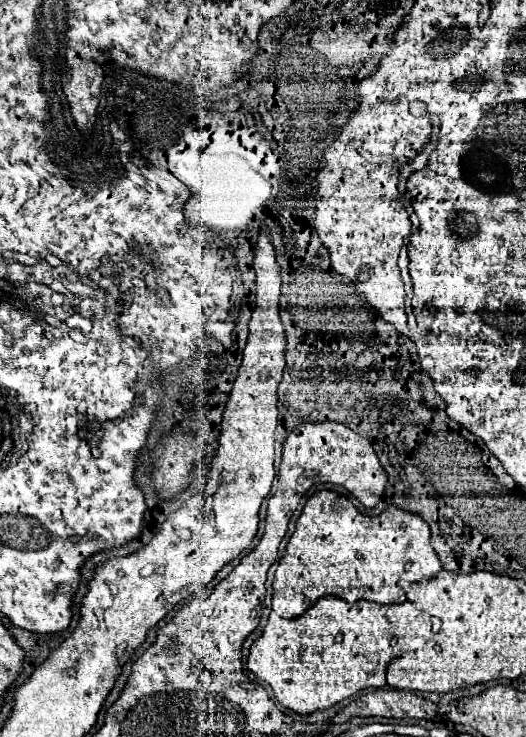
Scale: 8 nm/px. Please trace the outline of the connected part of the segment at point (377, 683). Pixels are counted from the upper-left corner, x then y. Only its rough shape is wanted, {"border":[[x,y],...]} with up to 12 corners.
{"border":[[410,602],[271,607],[248,670],[296,714],[386,686],[430,638]]}

